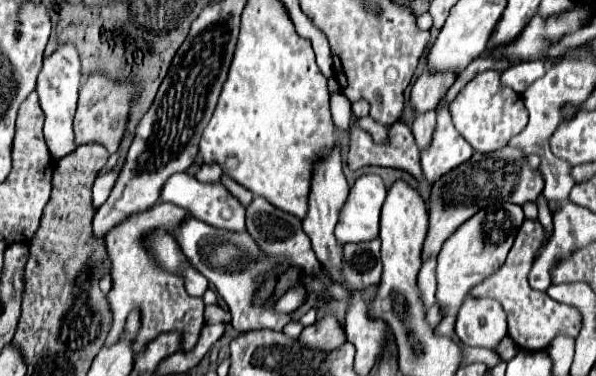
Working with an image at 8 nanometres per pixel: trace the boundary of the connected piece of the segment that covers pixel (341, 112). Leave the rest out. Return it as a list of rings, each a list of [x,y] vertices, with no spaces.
[[[341,91],[331,93],[331,113],[333,113],[333,121],[335,121],[337,129],[345,131],[349,127],[351,103],[349,103],[349,99],[345,99],[345,95]]]

